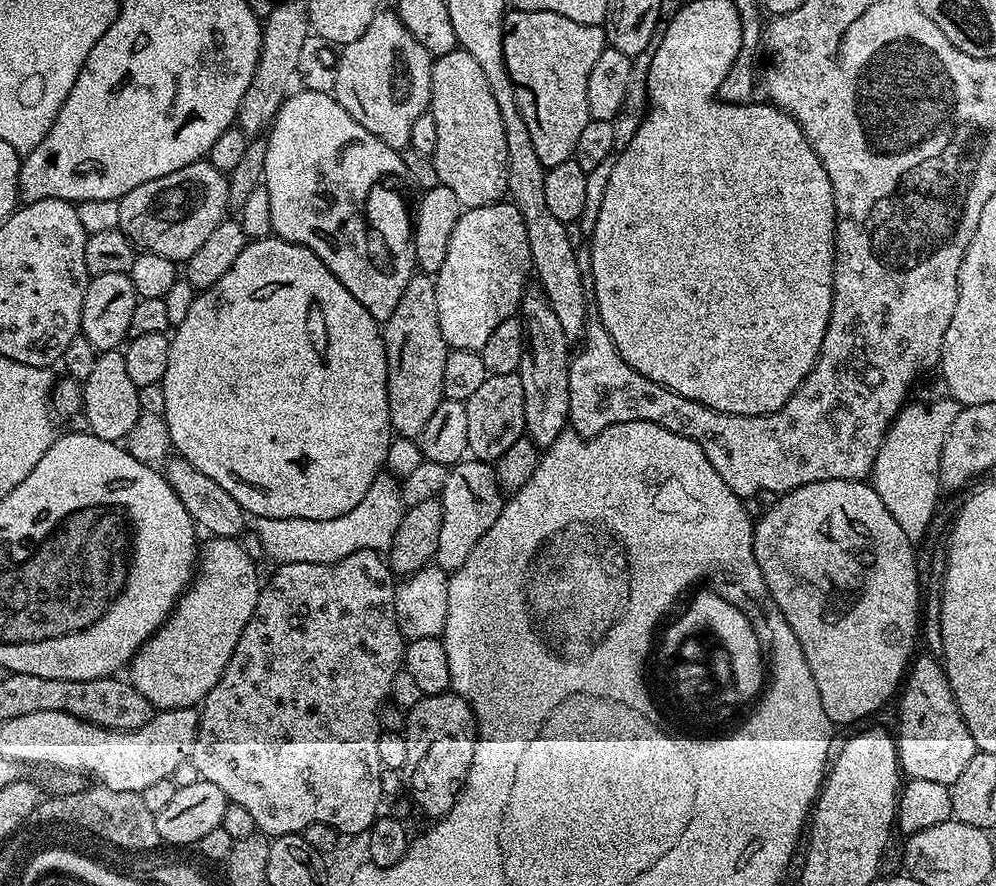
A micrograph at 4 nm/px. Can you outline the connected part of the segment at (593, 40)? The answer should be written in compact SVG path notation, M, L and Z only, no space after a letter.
M509 11L504 18L504 57L513 84L517 89L529 92L527 100L521 103L522 118L526 122L526 130L530 130L530 142L534 142L534 150L538 153L538 162L544 169L553 168L562 162L573 159L578 146L578 138L582 130L586 130L588 107L586 106L586 82L590 82L590 69L598 62L598 54L606 46L604 29L598 24L583 24L570 18L562 18L562 14L549 12Z

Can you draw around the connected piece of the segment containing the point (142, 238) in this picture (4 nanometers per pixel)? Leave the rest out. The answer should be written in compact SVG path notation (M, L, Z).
M207 159L195 160L190 166L182 166L182 170L174 170L174 174L166 174L162 178L142 182L142 186L134 186L134 190L120 197L118 203L119 229L132 239L137 249L162 254L162 258L185 262L229 215L228 177L208 163Z

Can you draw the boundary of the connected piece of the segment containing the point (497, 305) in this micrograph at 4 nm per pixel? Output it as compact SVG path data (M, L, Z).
M501 202L461 211L458 226L454 226L454 234L450 234L446 262L442 262L440 271L434 276L438 294L438 326L442 326L442 338L449 349L479 352L482 346L486 346L495 328L506 322L506 318L517 315L532 271L530 238L526 238L524 219L515 204Z

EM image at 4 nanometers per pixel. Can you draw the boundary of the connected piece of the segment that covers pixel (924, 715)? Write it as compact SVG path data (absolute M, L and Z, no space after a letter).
M929 654L920 655L911 661L898 696L900 725L894 731L896 759L905 777L951 786L978 749L958 710L943 663Z

